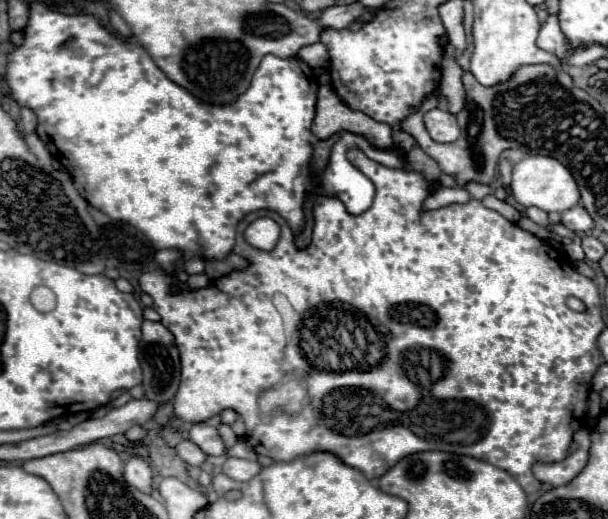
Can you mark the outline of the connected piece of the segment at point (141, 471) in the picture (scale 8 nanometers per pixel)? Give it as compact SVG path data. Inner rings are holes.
M133 455L131 459L127 459L125 467L123 467L123 479L133 485L135 489L141 489L143 493L151 491L151 483L153 483L153 473L149 463L143 457Z

